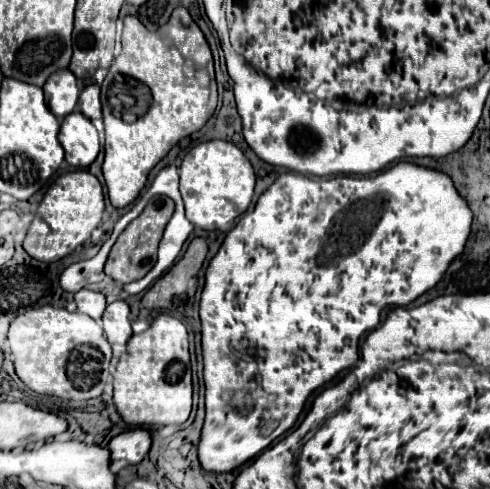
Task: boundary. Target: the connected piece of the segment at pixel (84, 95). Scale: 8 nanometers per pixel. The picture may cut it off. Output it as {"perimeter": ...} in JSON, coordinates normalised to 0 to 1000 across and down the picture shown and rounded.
{"perimeter":[[[184,172],[163,188],[163,204],[159,204],[163,229],[184,241],[184,245],[204,245],[208,241],[208,225],[204,225],[204,176]]]}

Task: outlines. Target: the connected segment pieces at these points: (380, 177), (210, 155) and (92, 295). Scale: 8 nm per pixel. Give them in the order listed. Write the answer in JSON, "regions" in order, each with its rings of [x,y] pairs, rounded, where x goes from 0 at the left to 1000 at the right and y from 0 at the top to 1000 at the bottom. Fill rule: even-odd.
{"regions":[[[[812,331],[808,339],[792,344],[788,352],[776,352],[767,360],[743,360],[743,364],[718,364],[718,360],[629,364],[629,360],[612,360],[612,356],[600,356],[600,352],[576,356],[527,405],[518,429],[510,438],[502,438],[498,446],[490,446],[486,458],[465,474],[465,483],[457,487],[445,519],[429,532],[429,540],[420,548],[420,581],[416,581],[416,593],[412,593],[412,613],[408,613],[416,777],[420,777],[420,859],[416,859],[412,896],[408,896],[408,908],[404,908],[404,937],[408,937],[412,957],[424,961],[424,965],[469,965],[469,961],[486,957],[490,949],[498,949],[502,941],[527,933],[543,912],[551,912],[555,900],[563,900],[584,879],[592,879],[600,871],[600,863],[608,859],[612,843],[620,838],[624,814],[645,793],[673,781],[690,761],[710,757],[710,753],[722,748],[722,740],[731,736],[731,699],[735,699],[739,683],[755,679],[771,667],[776,638],[788,626],[829,626],[841,613],[849,613],[857,601],[865,601],[869,593],[890,585],[890,577],[906,564],[918,536],[947,515],[947,499],[959,483],[959,458],[963,458],[963,434],[959,434],[955,417],[947,413],[947,405],[931,393],[922,368],[914,368],[914,360],[902,356],[902,352],[873,348],[873,344],[837,335],[837,331]],[[506,708],[514,708],[518,720],[522,720],[522,712],[531,716],[531,724],[522,724],[514,740],[490,736],[478,724],[478,720],[490,720],[498,728],[510,728]],[[486,761],[514,765],[506,773],[514,781],[522,781],[522,789],[527,789],[514,802],[506,843],[502,843],[502,822],[494,818],[494,814],[502,814],[502,802],[482,798],[482,802],[469,802],[469,806],[449,806],[449,802],[441,802],[441,789],[437,789],[445,769],[465,769],[465,765],[482,769]],[[547,859],[559,859],[563,875],[547,892],[539,892],[535,875],[543,871]]],[[[429,286],[396,299],[367,339],[367,397],[380,421],[380,446],[412,470],[465,474],[478,450],[494,442],[518,401],[522,356],[510,327],[461,286]]],[[[171,589],[171,593],[163,593],[163,597],[151,601],[151,613],[159,622],[159,638],[180,642],[196,658],[204,658],[208,642],[212,642],[212,630],[216,630],[216,605],[212,601]]]]}

